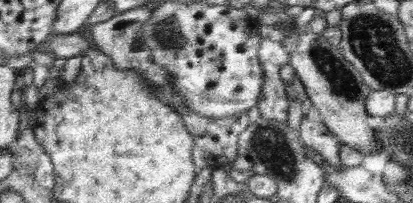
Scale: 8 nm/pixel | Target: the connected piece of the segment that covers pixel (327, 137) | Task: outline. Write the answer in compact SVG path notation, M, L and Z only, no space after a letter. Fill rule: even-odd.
M307 115L303 118L302 133L306 145L318 151L328 163L335 165L337 169L342 169L344 167L341 157L343 143L337 135L329 130L329 126L313 122L313 119Z

